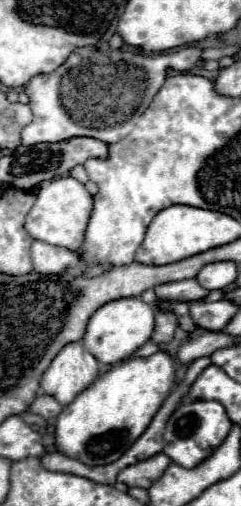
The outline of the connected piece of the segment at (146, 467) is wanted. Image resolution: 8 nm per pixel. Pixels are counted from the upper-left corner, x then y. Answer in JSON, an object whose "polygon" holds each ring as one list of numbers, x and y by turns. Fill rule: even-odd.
{"polygon":[[157,453,145,461,139,461,135,465,121,469,117,475,117,481,125,483,127,487,149,489,151,483,155,483,155,479,159,479,159,475,163,475,163,471,167,469,169,463,171,463,171,459,167,459,165,453]]}

